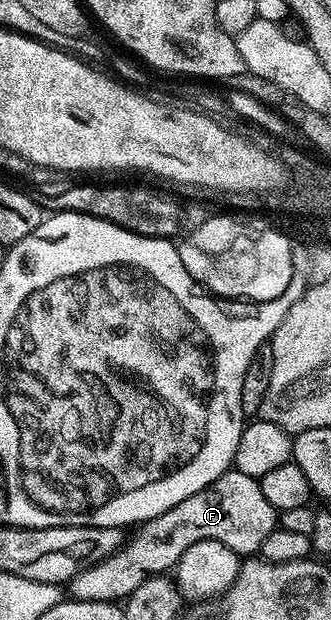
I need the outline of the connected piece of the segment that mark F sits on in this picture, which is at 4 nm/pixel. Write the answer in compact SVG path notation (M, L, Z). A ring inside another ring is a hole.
M227 469L220 479L204 487L204 491L188 495L184 503L176 503L176 507L164 511L164 515L141 522L131 532L135 533L131 537L129 534L124 543L103 561L79 571L68 583L69 596L76 601L121 602L149 577L169 574L192 543L215 541L224 543L224 547L239 555L257 554L264 539L268 539L280 521L272 503L264 499L264 491L260 491L258 482L259 478L244 475L239 469Z

